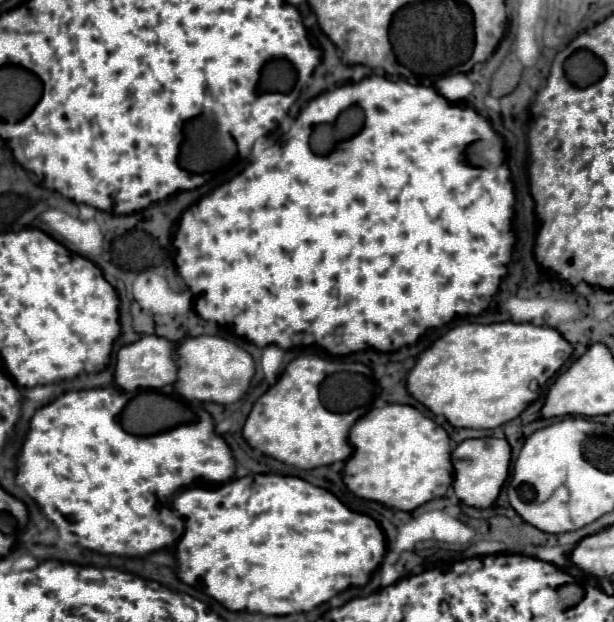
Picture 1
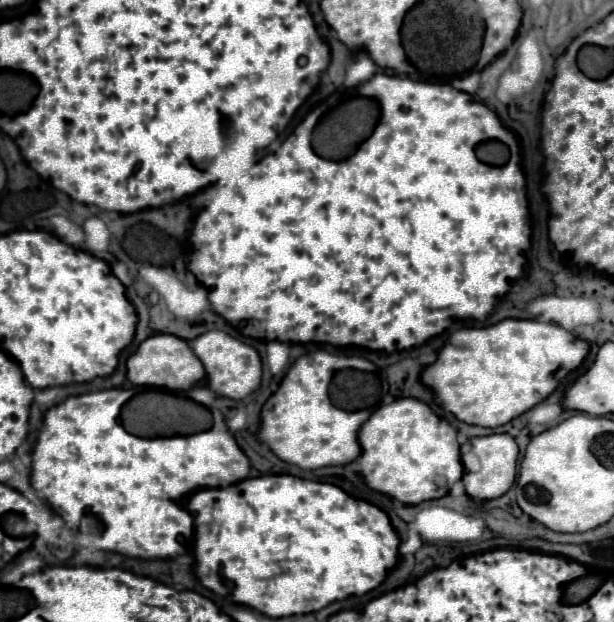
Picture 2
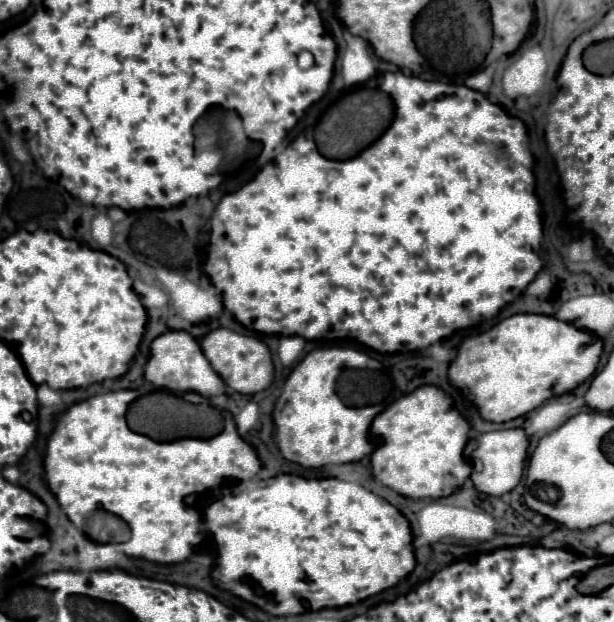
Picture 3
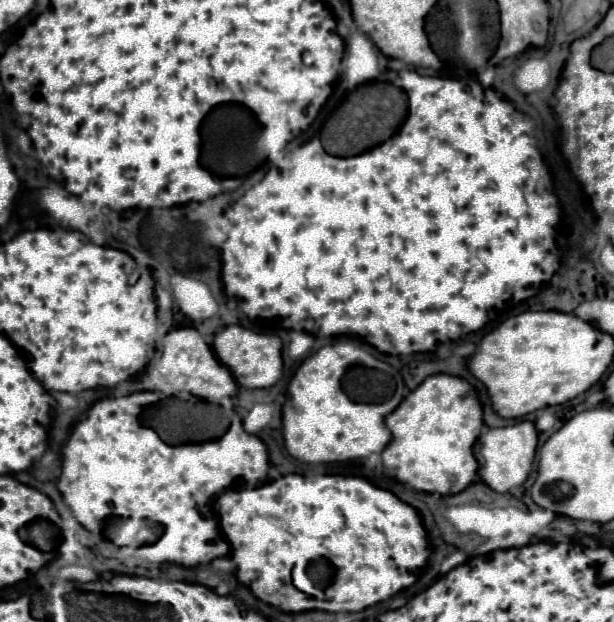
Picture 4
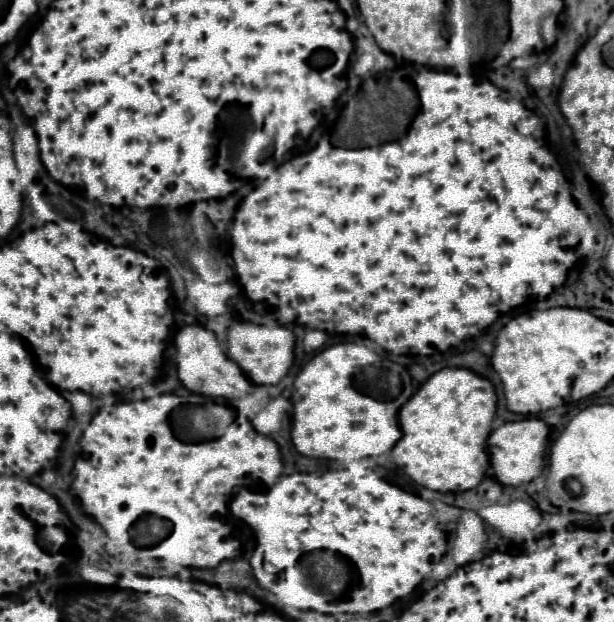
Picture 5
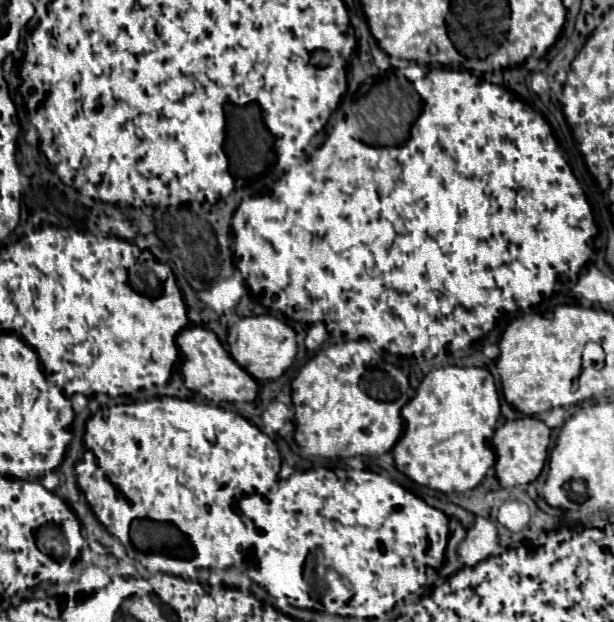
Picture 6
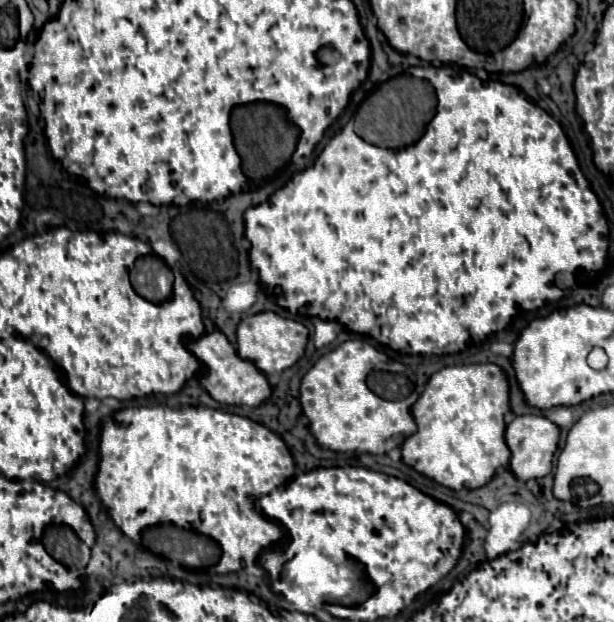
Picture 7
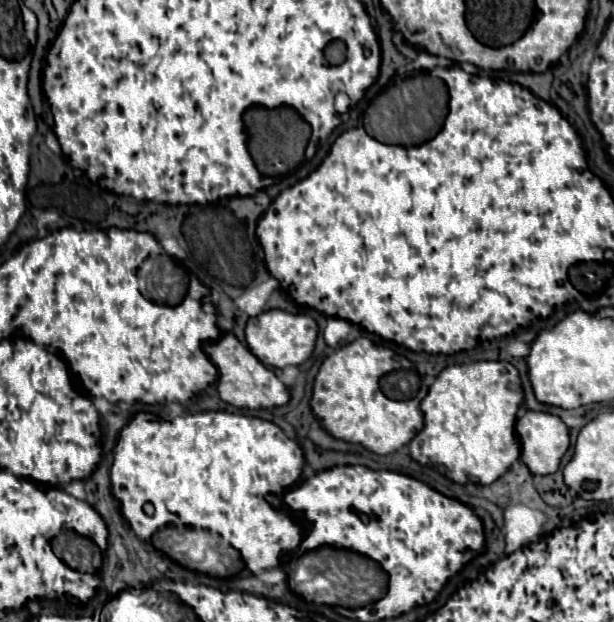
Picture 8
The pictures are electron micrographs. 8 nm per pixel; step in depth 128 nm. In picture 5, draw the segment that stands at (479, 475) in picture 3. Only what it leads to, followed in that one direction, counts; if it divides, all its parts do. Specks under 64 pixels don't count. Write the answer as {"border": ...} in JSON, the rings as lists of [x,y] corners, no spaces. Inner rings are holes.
{"border":[[[524,418],[516,422],[504,422],[494,428],[486,440],[486,452],[494,478],[506,486],[520,486],[538,476],[544,460],[544,448],[548,440],[548,426],[540,418]]]}

